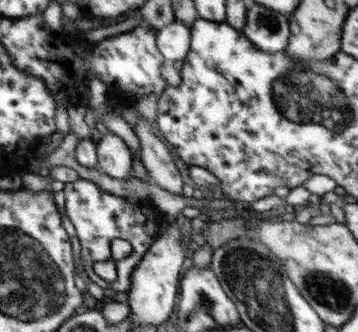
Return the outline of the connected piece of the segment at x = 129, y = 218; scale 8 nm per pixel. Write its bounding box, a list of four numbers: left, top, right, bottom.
[63,178,168,292]

